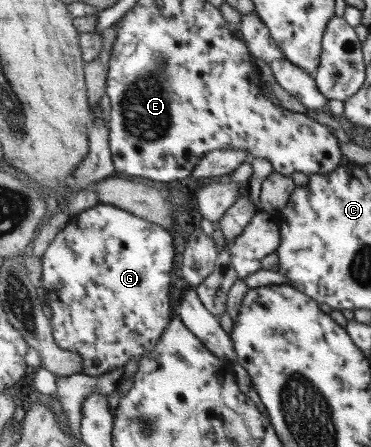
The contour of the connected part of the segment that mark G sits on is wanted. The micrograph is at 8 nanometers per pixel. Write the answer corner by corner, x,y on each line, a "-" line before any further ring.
108,203
96,204
94,207
74,215
68,226
56,235
46,254
42,257
42,287
46,292
46,304
52,310
51,322
54,338
58,346
70,349
70,351
76,351
76,353
82,355
82,359
84,359
82,372
97,377
114,372
114,369
122,368
131,358
138,360
140,363
144,356
152,353
156,343
161,340
162,335
169,328
170,321
176,316
172,312
172,308
170,308
170,284
172,284
170,280
172,280
172,269
175,267
174,258
176,258
174,238
172,238
172,234
168,232
168,229
158,225
158,223
132,214
130,211
122,209
122,207

